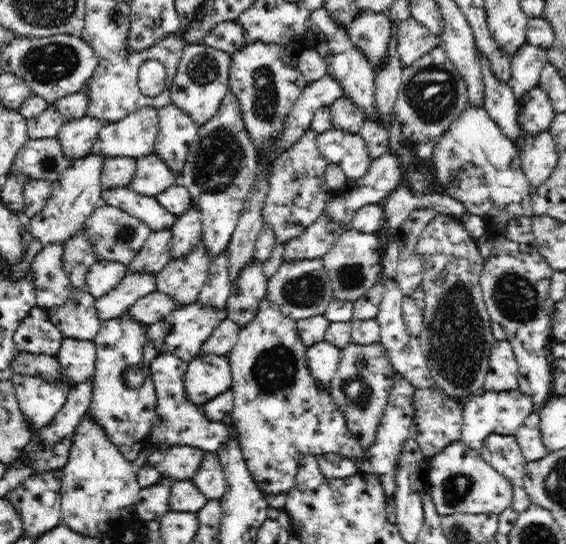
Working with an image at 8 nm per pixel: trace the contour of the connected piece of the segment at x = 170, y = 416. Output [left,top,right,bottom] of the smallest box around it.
[146,346,239,453]

